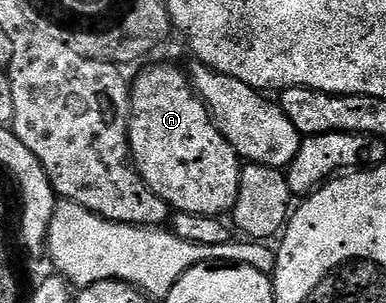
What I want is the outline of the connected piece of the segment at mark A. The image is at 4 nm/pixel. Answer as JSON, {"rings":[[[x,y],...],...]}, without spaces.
{"rings":[[[152,66],[134,78],[130,93],[130,158],[144,183],[173,211],[227,215],[238,200],[242,159],[212,121],[189,75],[176,66]]]}

